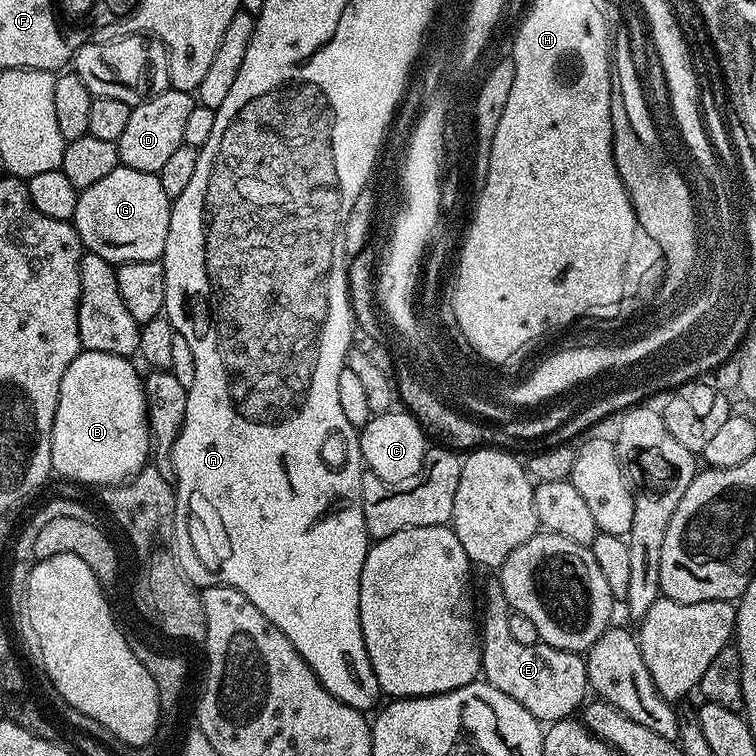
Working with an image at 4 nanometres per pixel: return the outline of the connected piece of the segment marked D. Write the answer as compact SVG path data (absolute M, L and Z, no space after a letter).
M169 87L168 91L135 105L126 131L118 141L121 165L125 168L159 174L164 163L170 158L170 154L174 154L178 146L185 144L186 122L190 118L190 110L193 106L193 93L180 92L174 87Z

